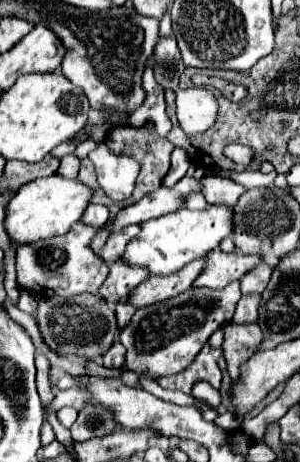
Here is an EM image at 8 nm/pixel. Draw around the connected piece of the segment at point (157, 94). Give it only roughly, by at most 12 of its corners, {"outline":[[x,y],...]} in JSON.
{"outline":[[154,55],[146,63],[146,99],[132,125],[148,119],[160,137],[170,131],[164,89],[154,79]]}

